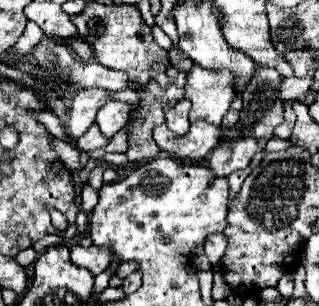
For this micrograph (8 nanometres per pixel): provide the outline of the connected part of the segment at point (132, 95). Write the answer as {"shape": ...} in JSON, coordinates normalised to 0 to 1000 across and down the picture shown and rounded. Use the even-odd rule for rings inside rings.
{"shape":[[[395,291],[386,297],[357,301],[351,310],[351,324],[401,337],[408,343],[433,343],[439,333],[433,301],[414,291]]]}

